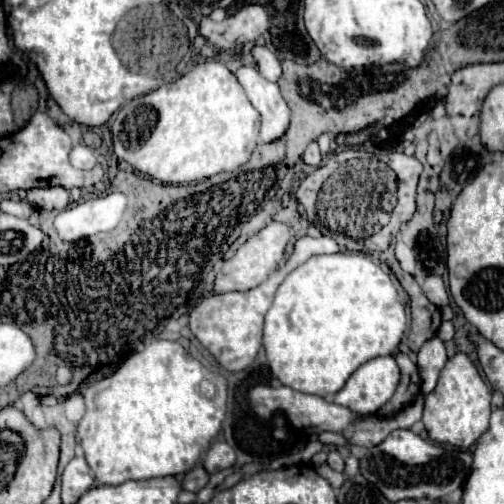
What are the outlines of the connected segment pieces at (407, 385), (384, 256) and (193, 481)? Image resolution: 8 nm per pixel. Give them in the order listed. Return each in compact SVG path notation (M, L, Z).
M397 358L397 366L401 370L401 380L399 380L399 386L393 394L393 398L387 402L387 406L383 406L377 414L379 416L391 416L395 414L397 410L401 410L403 406L411 404L415 400L415 396L421 392L421 378L419 378L419 372L417 372L417 366L409 360L409 358Z
M391 244L385 252L383 250L377 250L377 252L379 252L379 260L391 266L391 270L397 274L401 286L407 290L407 294L411 298L411 334L409 334L409 340L429 340L429 338L433 338L437 334L439 326L441 326L439 308L427 300L427 296L423 294L423 290L415 282L415 278L399 268L399 264L393 256Z
M195 466L193 470L189 470L185 476L183 476L183 488L185 490L191 490L191 492L199 492L207 482L209 482L209 474L207 470L203 470L203 466Z

